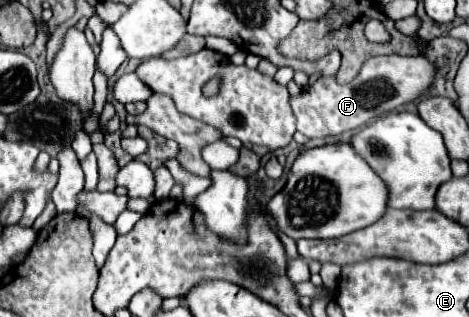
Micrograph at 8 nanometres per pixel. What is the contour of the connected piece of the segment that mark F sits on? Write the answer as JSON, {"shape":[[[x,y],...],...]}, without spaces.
{"shape":[[[372,56],[368,58],[358,76],[346,84],[340,84],[336,76],[318,78],[316,90],[308,86],[298,96],[290,96],[290,108],[296,118],[296,130],[308,138],[336,136],[364,126],[372,118],[398,108],[404,102],[420,98],[434,80],[434,66],[424,56]]]}

